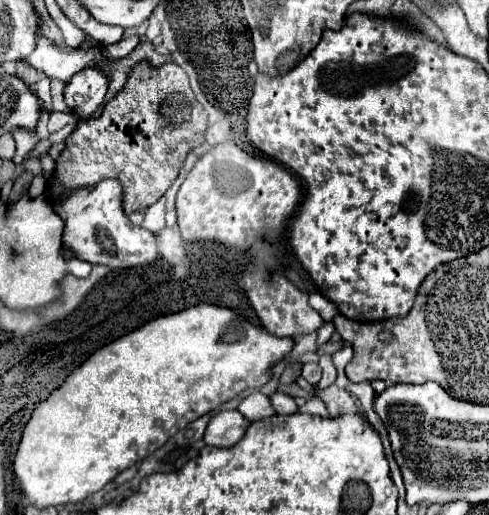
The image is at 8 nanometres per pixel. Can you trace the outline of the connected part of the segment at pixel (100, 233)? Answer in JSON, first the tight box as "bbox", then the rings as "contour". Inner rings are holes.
{"bbox":[54,179,158,269],"contour":[[[104,179],[92,189],[74,189],[54,205],[54,211],[64,219],[64,245],[82,261],[92,265],[108,265],[112,269],[128,269],[150,265],[158,259],[154,235],[134,225],[122,207],[122,185],[118,179]]]}

